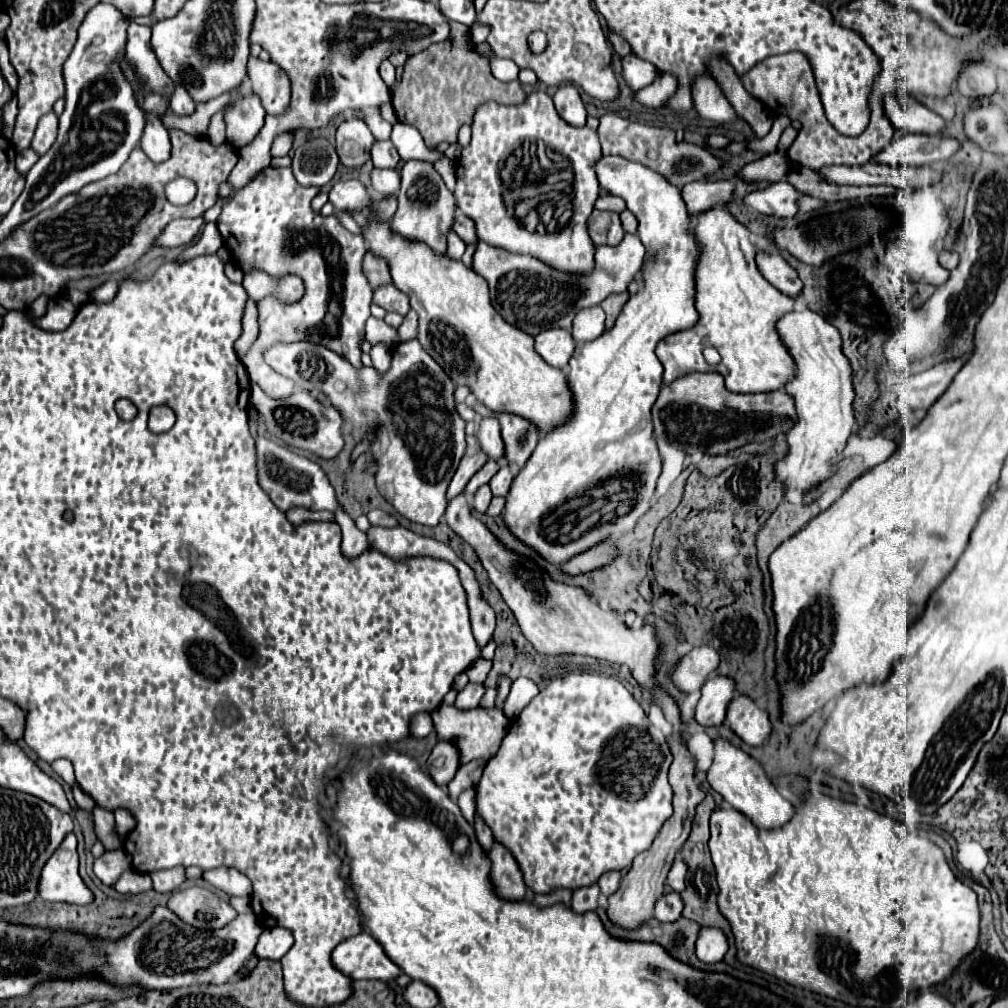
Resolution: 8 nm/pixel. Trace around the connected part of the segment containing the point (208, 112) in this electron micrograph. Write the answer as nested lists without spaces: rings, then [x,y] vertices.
[[[231,92],[231,94],[223,94],[215,100],[209,100],[205,104],[199,104],[195,114],[193,116],[187,116],[187,118],[177,118],[170,107],[168,108],[167,114],[161,117],[162,122],[165,122],[167,128],[181,128],[183,132],[191,134],[191,136],[203,136],[207,126],[209,126],[209,120],[215,112],[221,112],[225,110],[233,100],[235,100],[235,94],[237,92]]]

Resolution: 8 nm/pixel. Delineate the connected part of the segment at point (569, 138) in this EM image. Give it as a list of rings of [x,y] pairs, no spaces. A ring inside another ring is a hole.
[[[541,90],[529,94],[523,104],[501,106],[497,102],[485,102],[477,106],[471,132],[473,136],[469,146],[463,148],[461,156],[455,162],[457,186],[453,194],[459,210],[475,222],[479,240],[515,254],[535,256],[557,270],[579,274],[593,270],[595,246],[585,230],[585,224],[589,214],[593,212],[595,200],[599,198],[599,182],[597,174],[593,174],[593,162],[601,158],[597,132],[587,126],[575,128],[571,124],[565,124],[557,114],[551,96]],[[543,204],[551,208],[551,216],[545,220],[537,216],[537,222],[533,222],[533,226],[525,222],[527,212],[541,212],[541,208],[545,208]]]

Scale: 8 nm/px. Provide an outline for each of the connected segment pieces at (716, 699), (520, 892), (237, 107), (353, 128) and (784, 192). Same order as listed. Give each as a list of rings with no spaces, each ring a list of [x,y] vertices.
[[[711,676],[703,688],[701,688],[701,698],[695,708],[695,720],[701,726],[721,726],[725,720],[727,704],[733,698],[733,682],[729,678],[717,678]]]
[[[493,844],[493,850],[489,852],[491,860],[491,872],[489,880],[493,884],[493,890],[497,890],[497,896],[517,902],[525,898],[525,882],[523,874],[515,862],[513,856],[509,856],[507,850],[503,850],[501,844]]]
[[[249,94],[245,98],[239,96],[239,100],[225,112],[227,140],[237,148],[249,144],[263,128],[263,120],[265,110],[261,106],[261,100],[255,94]]]
[[[349,118],[337,128],[337,154],[345,166],[361,166],[369,160],[373,134],[361,118]]]
[[[773,182],[763,190],[755,190],[755,194],[747,194],[743,202],[765,216],[793,218],[799,212],[801,196],[803,192],[789,182]]]

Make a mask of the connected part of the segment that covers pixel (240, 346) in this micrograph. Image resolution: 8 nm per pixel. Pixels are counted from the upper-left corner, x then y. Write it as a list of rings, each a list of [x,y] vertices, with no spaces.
[[[247,300],[243,318],[241,318],[241,336],[235,342],[235,352],[239,358],[245,356],[253,340],[257,340],[257,306],[253,300]]]

